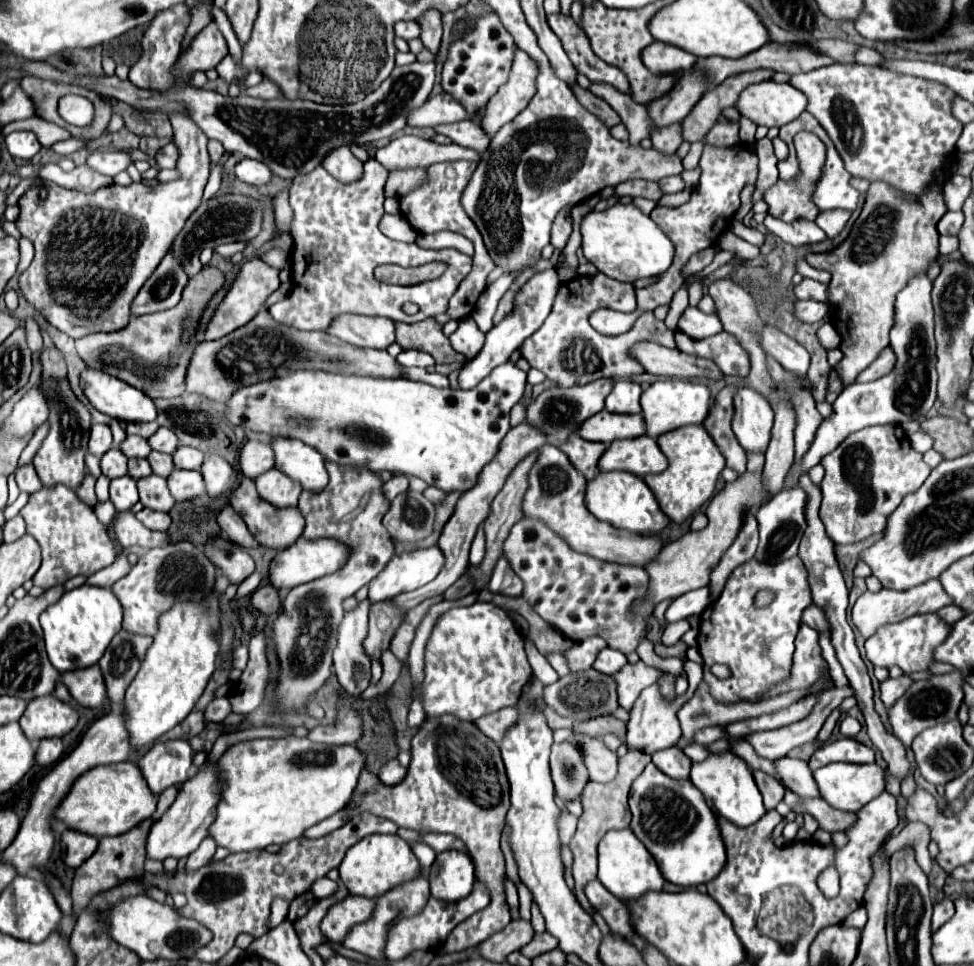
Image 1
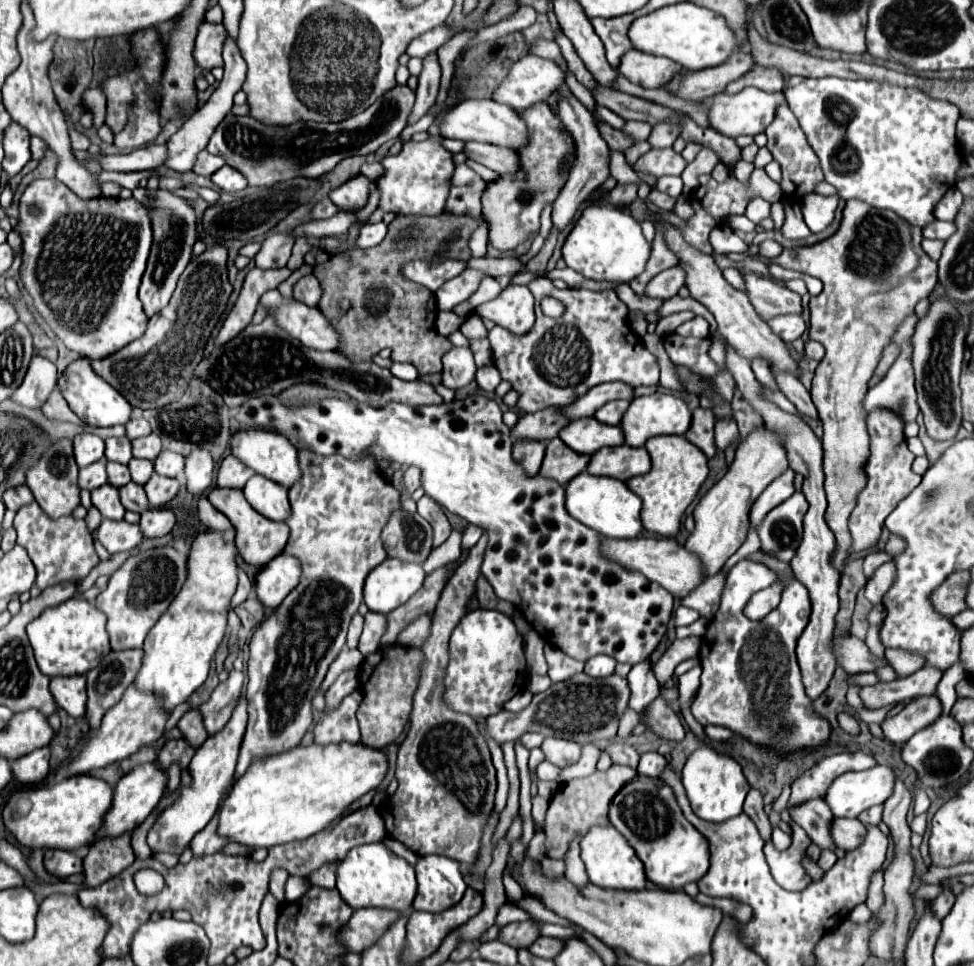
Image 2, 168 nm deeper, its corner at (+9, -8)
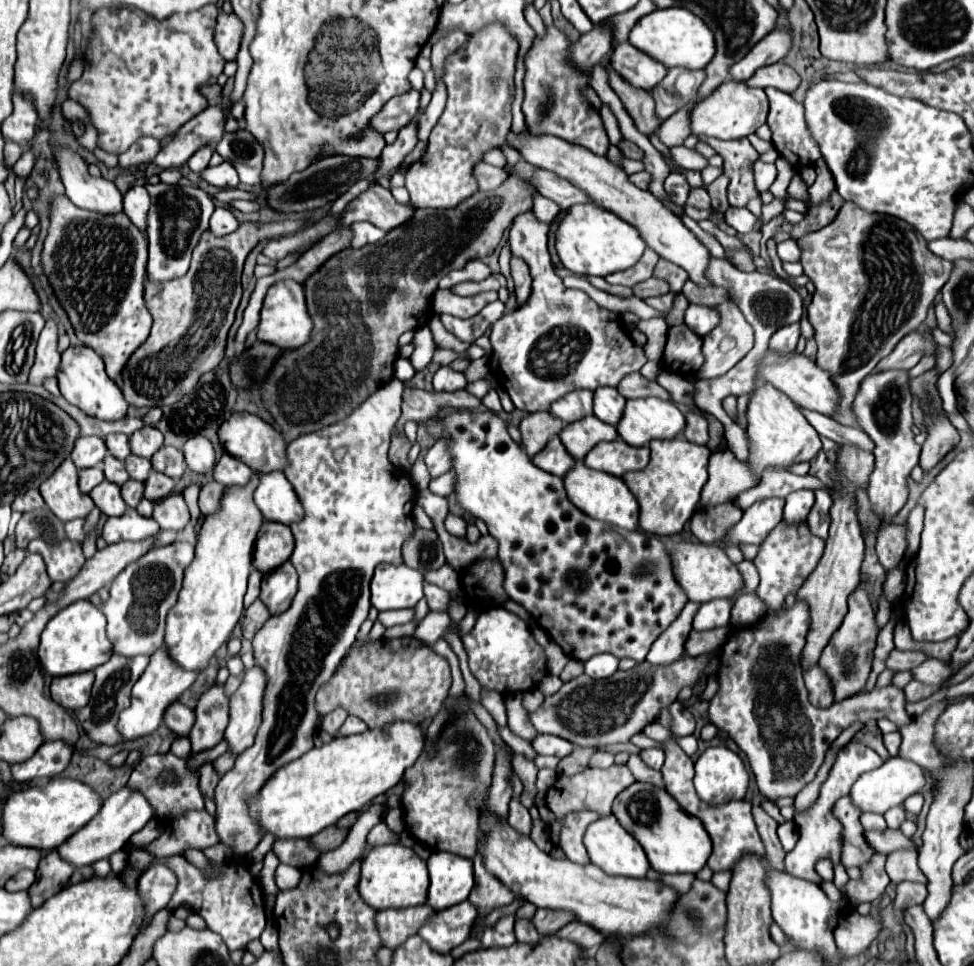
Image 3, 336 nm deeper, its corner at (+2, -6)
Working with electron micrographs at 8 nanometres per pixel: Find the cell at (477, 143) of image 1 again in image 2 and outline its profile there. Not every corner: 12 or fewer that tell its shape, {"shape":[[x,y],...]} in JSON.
{"shape":[[466,142],[472,160],[498,174],[518,172],[518,154],[492,144]]}

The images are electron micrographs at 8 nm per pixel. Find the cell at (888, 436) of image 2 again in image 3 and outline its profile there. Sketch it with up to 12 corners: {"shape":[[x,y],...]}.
{"shape":[[873,372],[857,396],[875,444],[867,496],[893,518],[919,464],[909,376]]}

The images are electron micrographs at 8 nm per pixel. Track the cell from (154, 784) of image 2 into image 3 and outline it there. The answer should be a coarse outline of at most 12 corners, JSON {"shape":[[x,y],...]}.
{"shape":[[123,786],[97,818],[57,850],[75,868],[123,850],[153,818],[139,790]]}

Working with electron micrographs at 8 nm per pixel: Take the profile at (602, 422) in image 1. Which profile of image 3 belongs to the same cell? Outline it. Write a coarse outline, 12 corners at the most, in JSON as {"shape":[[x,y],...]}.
{"shape":[[587,416],[559,434],[581,462],[599,442],[615,440],[617,428]]}

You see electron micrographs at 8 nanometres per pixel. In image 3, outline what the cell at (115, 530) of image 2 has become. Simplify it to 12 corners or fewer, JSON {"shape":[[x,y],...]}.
{"shape":[[135,508],[119,518],[107,518],[103,538],[107,544],[145,540],[159,532],[153,518]]}

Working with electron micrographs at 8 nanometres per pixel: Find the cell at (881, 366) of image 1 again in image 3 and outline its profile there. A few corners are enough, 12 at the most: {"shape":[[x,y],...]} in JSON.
{"shape":[[917,332],[907,334],[897,348],[883,358],[875,372],[911,370],[925,350]]}

